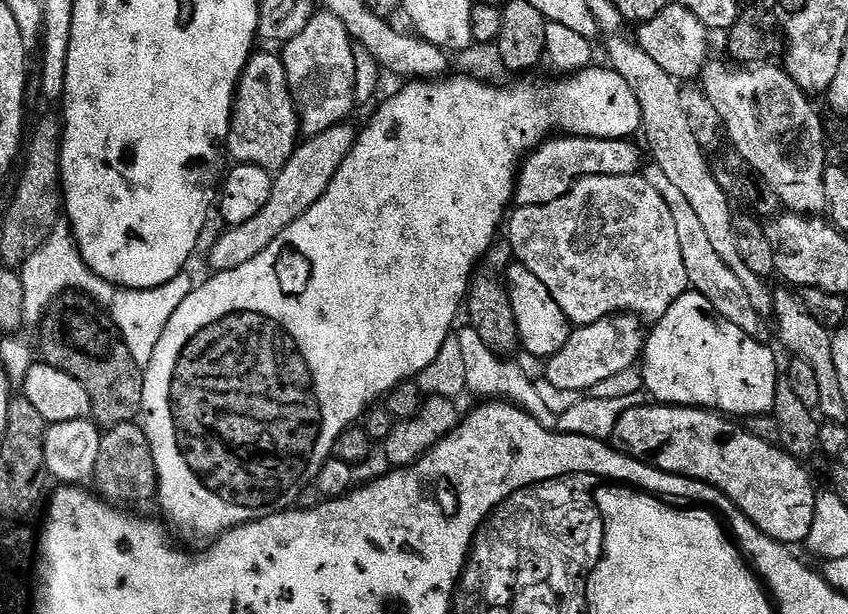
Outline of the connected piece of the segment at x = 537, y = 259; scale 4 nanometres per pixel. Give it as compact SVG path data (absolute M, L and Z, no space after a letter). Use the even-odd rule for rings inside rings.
M643 175L587 176L578 181L565 196L554 202L546 202L542 206L517 207L507 217L506 232L507 228L508 244L512 247L513 254L516 255L513 256L515 263L526 266L526 270L530 270L530 274L535 274L541 280L542 286L546 286L546 290L550 290L550 298L554 298L554 302L558 302L558 306L562 306L562 314L566 314L568 323L573 326L593 324L602 318L617 314L635 314L645 321L655 322L664 317L666 310L670 310L670 306L683 292L689 291L686 262L682 262L682 245L678 242L678 230L674 227L670 206L666 206L666 198L662 198L662 194L658 194L658 190L654 190L654 186L650 186L650 182L646 182Z

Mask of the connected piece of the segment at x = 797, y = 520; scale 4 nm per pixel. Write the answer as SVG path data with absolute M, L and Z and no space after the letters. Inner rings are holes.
M649 402L640 405L637 408L626 410L618 420L617 426L614 427L614 432L610 439L610 443L617 452L627 453L640 460L644 464L652 465L653 469L661 472L669 472L675 476L688 476L692 480L700 480L703 484L710 485L711 488L717 488L723 496L730 498L730 502L734 502L734 506L738 511L750 522L754 522L754 526L758 526L758 530L762 534L766 534L770 539L776 540L785 546L797 546L796 544L803 545L808 539L811 526L814 523L815 500L817 496L817 489L812 489L812 480L808 477L808 472L803 463L795 460L794 457L789 456L783 448L762 442L762 438L754 438L754 434L750 434L739 423L733 422L729 417L713 412L707 408L693 408L691 406L673 406L670 404L661 404L659 402Z

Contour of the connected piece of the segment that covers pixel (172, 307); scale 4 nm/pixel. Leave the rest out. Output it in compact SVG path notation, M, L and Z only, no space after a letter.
M188 272L180 273L170 283L156 288L119 289L113 296L110 303L110 315L116 328L122 334L131 357L141 370L148 368L154 356L154 347L157 346L158 339L161 338L166 328L166 323L195 287L196 280L189 274Z

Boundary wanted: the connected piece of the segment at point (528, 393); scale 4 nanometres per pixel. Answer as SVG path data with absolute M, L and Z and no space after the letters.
M471 326L461 327L457 331L457 337L460 342L463 361L465 361L467 389L473 394L476 393L486 400L503 400L523 408L524 411L531 414L544 429L552 431L558 430L559 417L552 413L543 403L536 382L531 379L527 372L516 362L510 362L508 358L494 353L486 342L482 341L478 332Z

